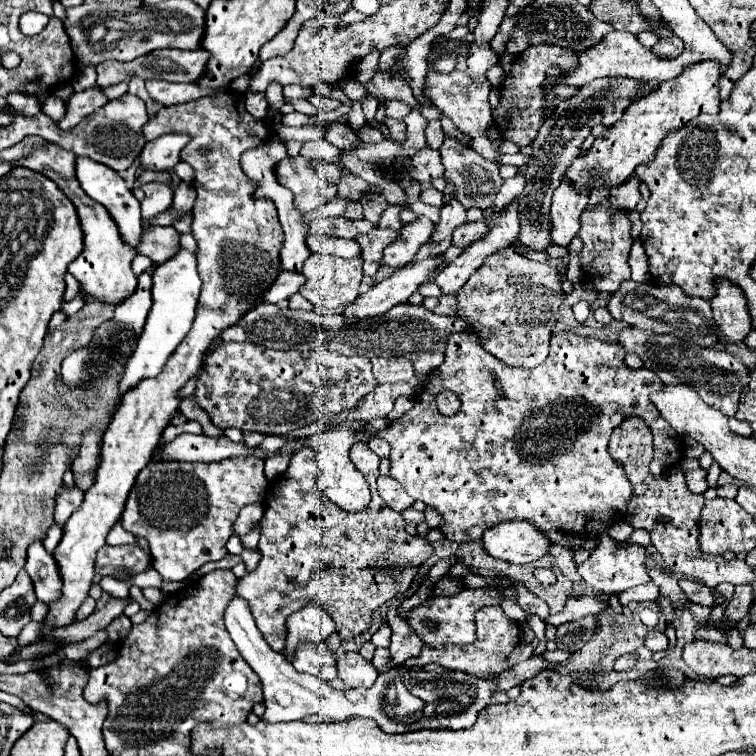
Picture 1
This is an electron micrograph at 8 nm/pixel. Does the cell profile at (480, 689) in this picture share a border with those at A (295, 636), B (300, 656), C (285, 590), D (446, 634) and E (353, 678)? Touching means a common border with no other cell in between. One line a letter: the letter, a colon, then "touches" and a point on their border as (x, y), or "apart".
A: touches (287, 656)
B: touches (307, 673)
C: touches (256, 625)
D: apart
E: touches (353, 687)

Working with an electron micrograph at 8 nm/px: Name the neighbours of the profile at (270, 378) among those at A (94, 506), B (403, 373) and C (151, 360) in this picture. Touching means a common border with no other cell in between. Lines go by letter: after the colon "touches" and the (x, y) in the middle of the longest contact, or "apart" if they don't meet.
A: touches (203, 357)
B: touches (372, 372)
C: apart

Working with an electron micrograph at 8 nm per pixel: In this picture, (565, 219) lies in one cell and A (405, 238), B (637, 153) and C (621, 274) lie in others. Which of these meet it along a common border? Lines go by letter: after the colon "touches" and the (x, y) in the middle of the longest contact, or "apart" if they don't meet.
A: apart
B: touches (576, 182)
C: touches (579, 221)

